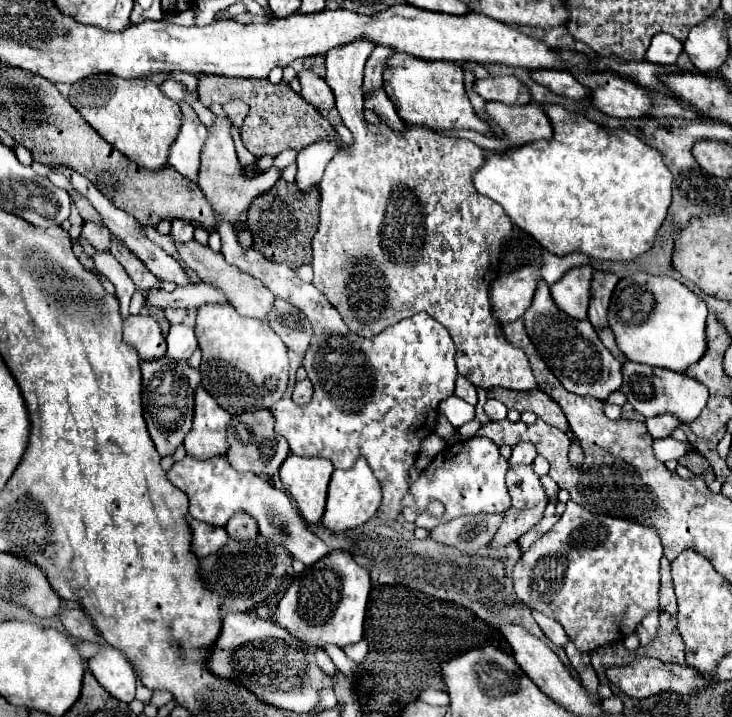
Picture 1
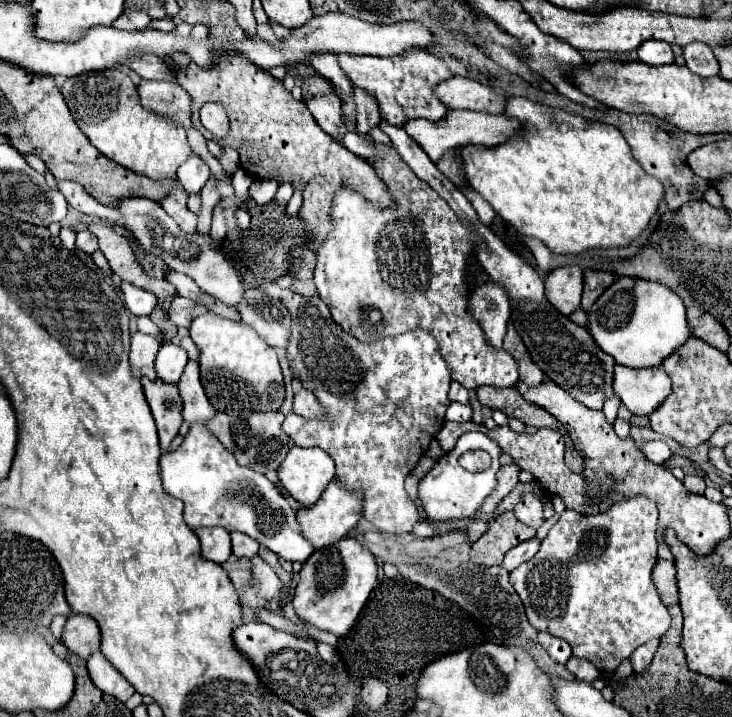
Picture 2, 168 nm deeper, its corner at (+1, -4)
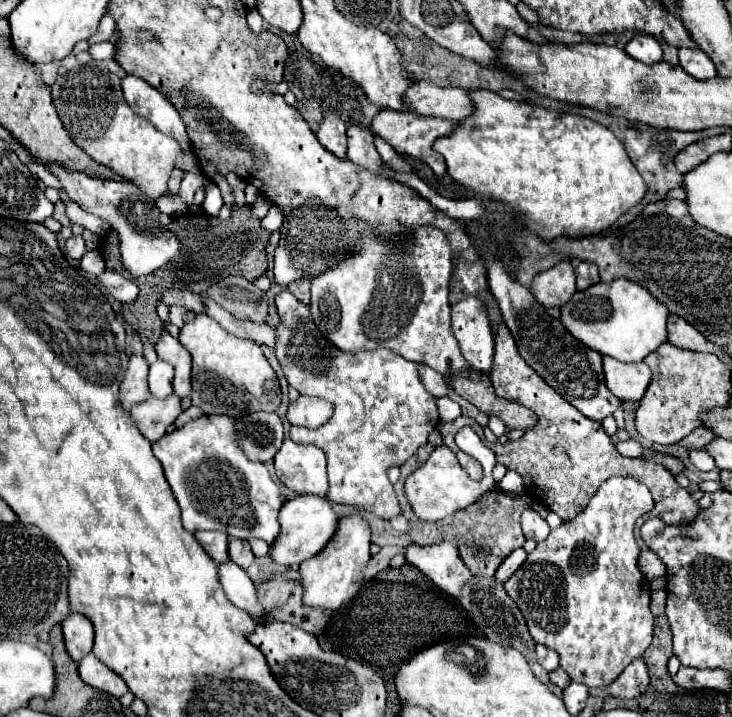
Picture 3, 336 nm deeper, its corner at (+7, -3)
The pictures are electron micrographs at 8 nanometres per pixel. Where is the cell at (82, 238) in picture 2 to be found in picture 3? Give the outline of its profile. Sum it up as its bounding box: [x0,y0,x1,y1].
[65,235,85,259]

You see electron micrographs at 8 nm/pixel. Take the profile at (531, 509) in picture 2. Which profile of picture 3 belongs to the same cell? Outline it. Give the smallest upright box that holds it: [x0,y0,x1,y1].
[521,509,549,541]

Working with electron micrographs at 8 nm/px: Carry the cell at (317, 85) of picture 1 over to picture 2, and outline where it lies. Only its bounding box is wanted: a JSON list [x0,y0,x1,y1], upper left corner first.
[307,94,345,138]

